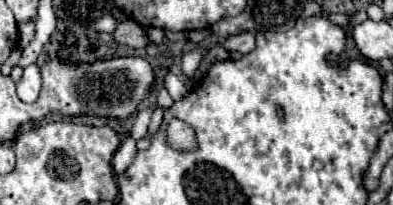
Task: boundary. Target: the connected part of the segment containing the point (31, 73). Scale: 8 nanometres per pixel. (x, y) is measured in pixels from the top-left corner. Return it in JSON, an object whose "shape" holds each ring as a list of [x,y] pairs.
{"shape":[[[36,64],[28,66],[22,74],[22,78],[18,80],[18,96],[24,100],[24,102],[34,102],[40,94],[40,88],[42,88],[42,80],[40,80],[40,70]]]}

